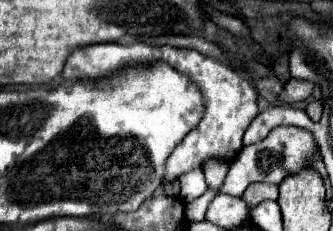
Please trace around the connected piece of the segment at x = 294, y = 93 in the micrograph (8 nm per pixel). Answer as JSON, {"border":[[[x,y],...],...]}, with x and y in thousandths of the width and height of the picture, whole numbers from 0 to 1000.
{"border":[[[868,338],[862,364],[856,364],[856,390],[844,407],[844,433],[862,442],[862,450],[880,450],[880,442],[904,442],[904,433],[922,433],[940,398],[946,364],[934,364],[928,346],[892,346],[892,338]]]}

